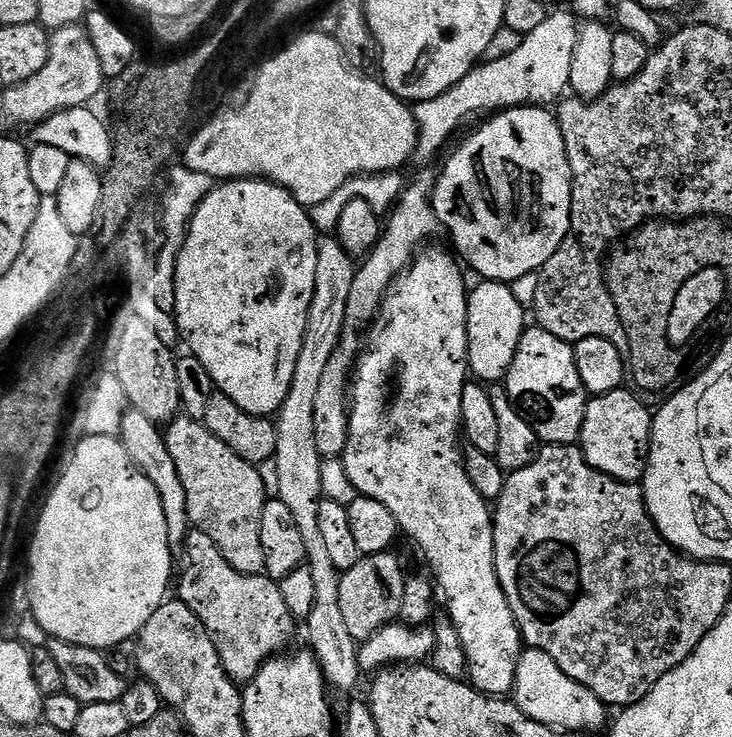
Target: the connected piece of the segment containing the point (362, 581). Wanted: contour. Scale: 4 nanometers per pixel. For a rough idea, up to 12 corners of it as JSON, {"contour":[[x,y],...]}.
{"contour":[[389,550],[340,574],[357,642],[400,620],[406,571]]}

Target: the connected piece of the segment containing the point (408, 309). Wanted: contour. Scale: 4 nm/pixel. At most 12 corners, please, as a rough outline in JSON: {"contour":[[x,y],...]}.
{"contour":[[397,276],[350,380],[342,463],[428,559],[467,679],[522,637],[466,474],[468,294]]}

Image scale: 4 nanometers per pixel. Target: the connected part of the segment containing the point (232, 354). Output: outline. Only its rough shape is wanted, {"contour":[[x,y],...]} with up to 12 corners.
{"contour":[[271,180],[220,182],[176,259],[187,351],[275,417],[318,233]]}

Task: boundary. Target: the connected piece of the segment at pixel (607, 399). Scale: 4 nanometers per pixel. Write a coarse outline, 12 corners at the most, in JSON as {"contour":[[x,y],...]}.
{"contour":[[621,386],[589,399],[578,446],[597,472],[643,481],[652,418]]}

